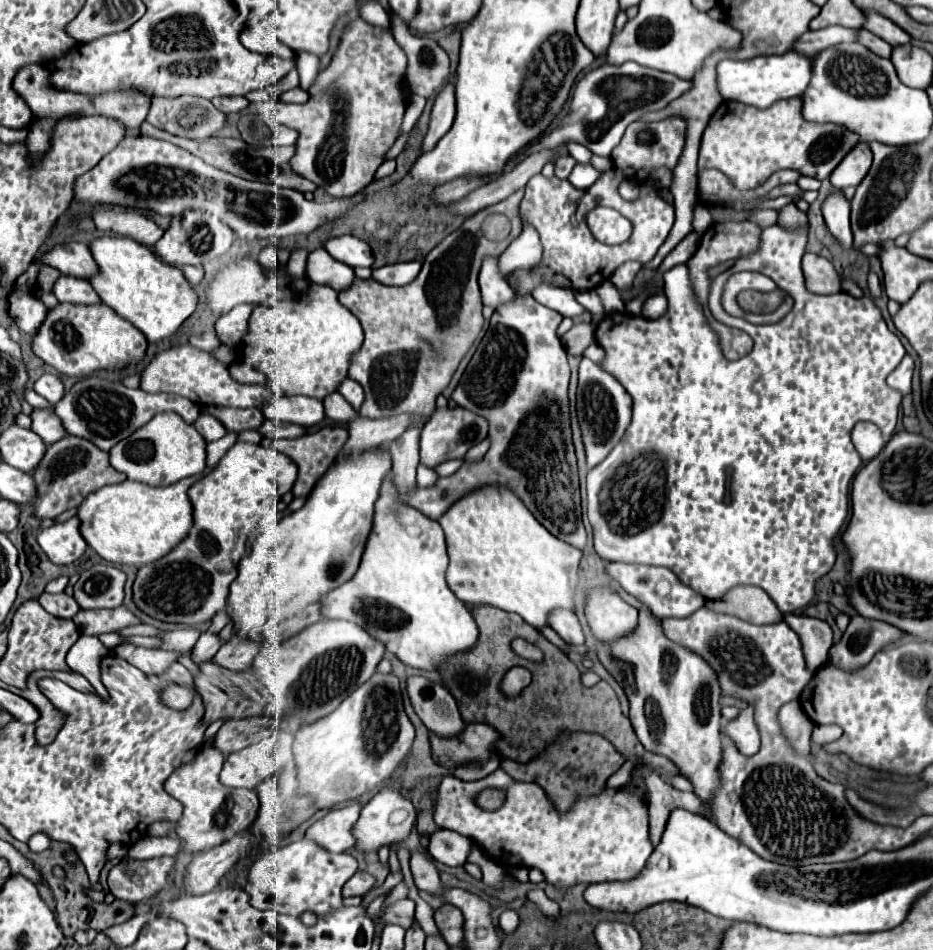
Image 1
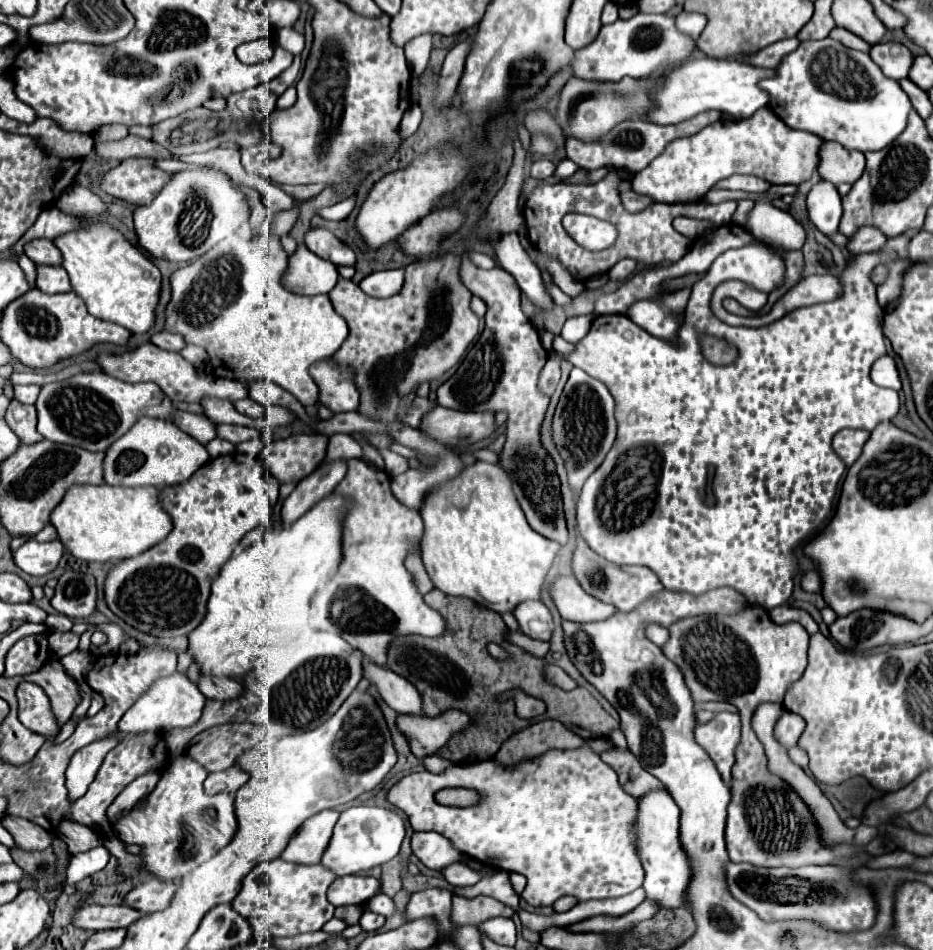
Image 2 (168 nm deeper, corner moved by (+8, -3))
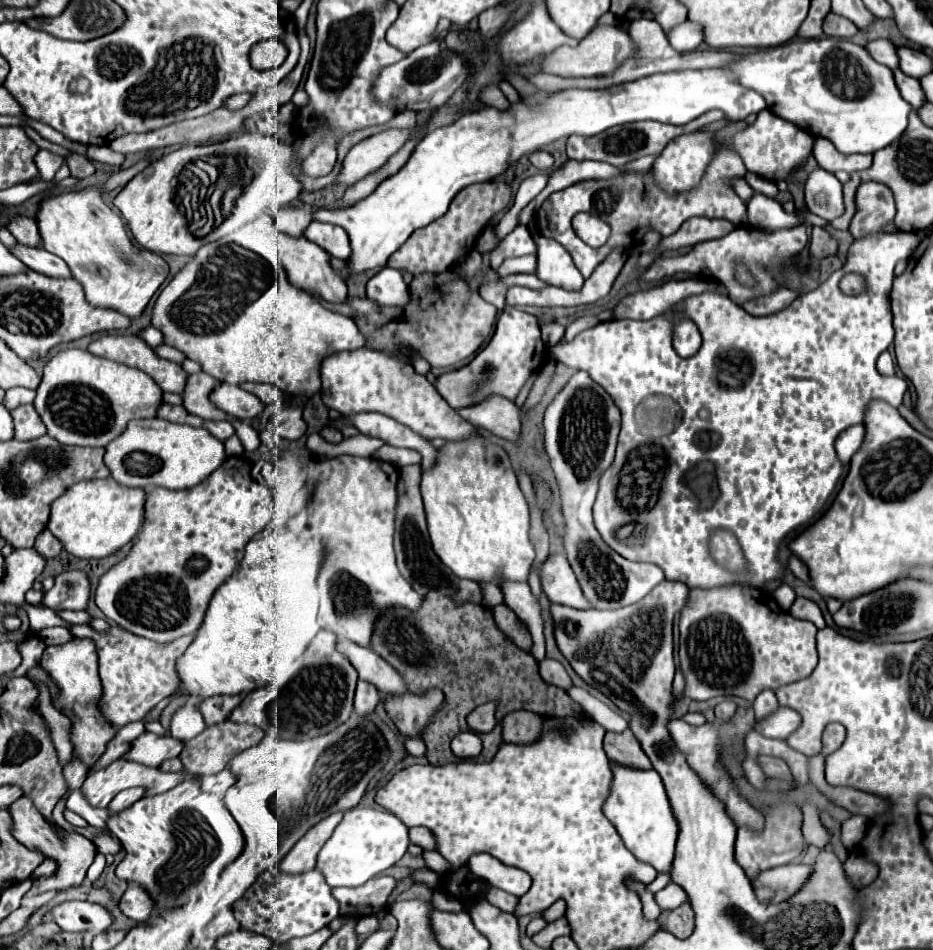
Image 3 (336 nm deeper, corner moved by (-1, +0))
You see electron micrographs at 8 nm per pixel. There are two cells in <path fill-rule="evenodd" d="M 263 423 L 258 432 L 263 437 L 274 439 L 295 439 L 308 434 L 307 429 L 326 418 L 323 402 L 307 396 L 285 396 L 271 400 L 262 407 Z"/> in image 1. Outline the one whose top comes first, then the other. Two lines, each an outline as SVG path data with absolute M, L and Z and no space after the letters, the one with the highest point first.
M285 396L281 400L271 400L262 407L264 418L313 427L326 418L323 402L307 396Z
M271 419L263 421L263 423L258 425L257 430L260 434L263 434L263 437L272 438L273 440L295 439L308 434L304 426L282 421L271 421Z

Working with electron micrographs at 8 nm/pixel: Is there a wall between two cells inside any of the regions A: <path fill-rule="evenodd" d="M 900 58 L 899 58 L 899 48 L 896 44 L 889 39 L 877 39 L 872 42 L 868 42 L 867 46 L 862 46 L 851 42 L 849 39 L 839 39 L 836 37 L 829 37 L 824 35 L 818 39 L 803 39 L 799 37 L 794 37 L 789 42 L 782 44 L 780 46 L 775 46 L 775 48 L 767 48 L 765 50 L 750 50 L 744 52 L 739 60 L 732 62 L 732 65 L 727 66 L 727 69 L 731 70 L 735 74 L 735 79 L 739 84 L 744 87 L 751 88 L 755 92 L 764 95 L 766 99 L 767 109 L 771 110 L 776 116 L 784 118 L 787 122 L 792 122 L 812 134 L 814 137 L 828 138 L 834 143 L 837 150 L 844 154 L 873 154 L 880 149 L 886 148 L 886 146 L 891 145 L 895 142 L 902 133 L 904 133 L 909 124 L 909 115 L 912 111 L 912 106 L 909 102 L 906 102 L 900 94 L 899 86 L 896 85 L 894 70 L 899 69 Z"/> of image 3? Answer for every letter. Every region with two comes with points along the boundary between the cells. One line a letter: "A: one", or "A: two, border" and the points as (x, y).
A: two, border (865, 46), (867, 52), (874, 59), (883, 63), (892, 71)

